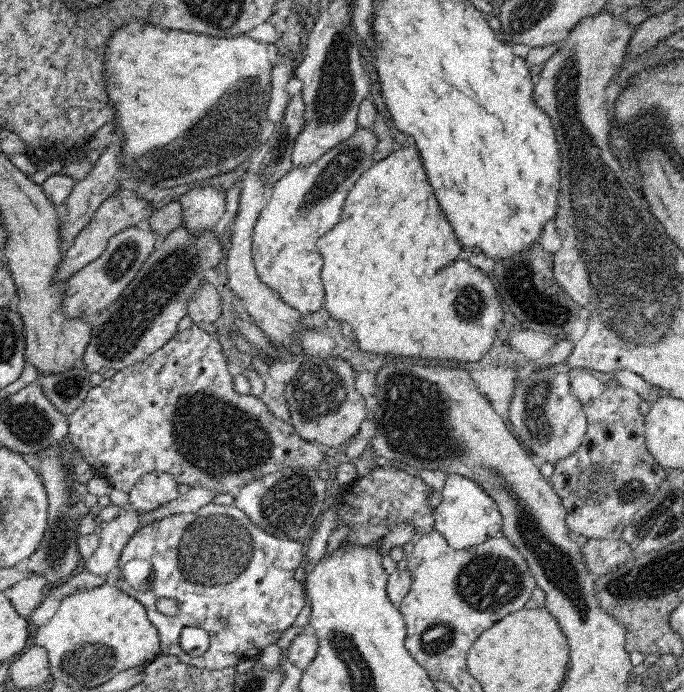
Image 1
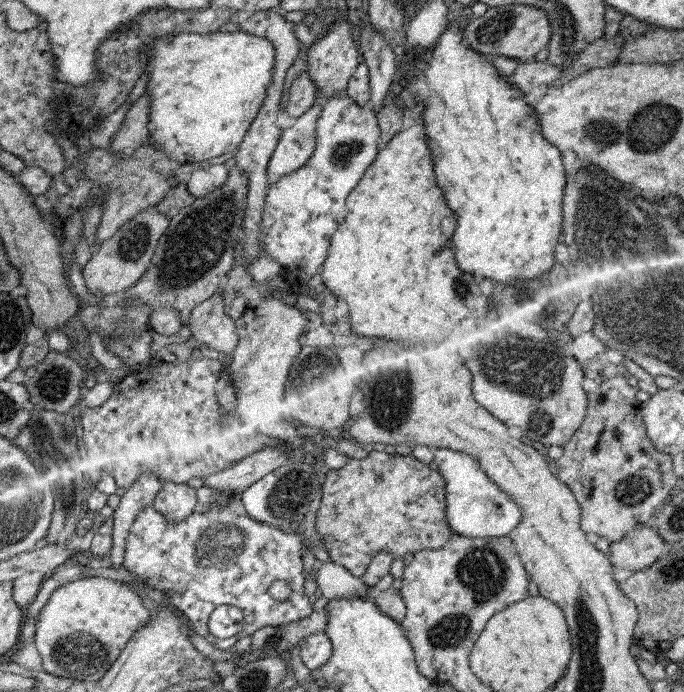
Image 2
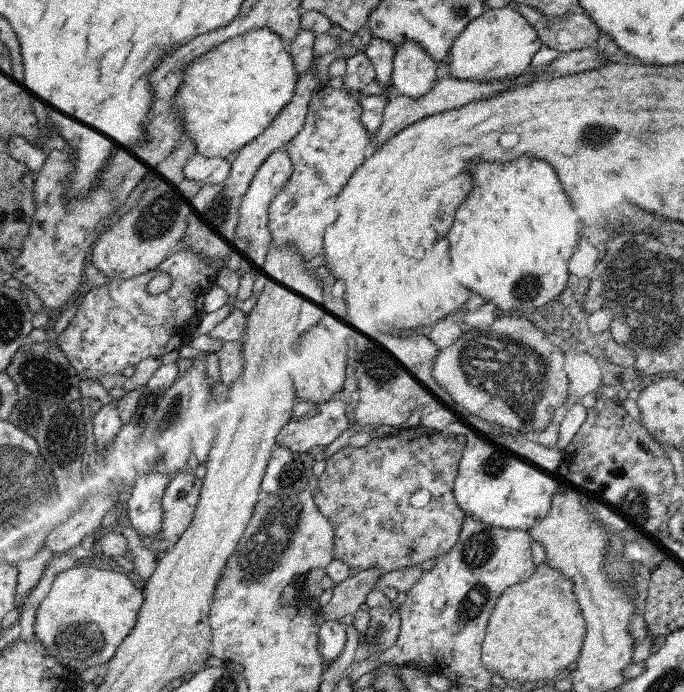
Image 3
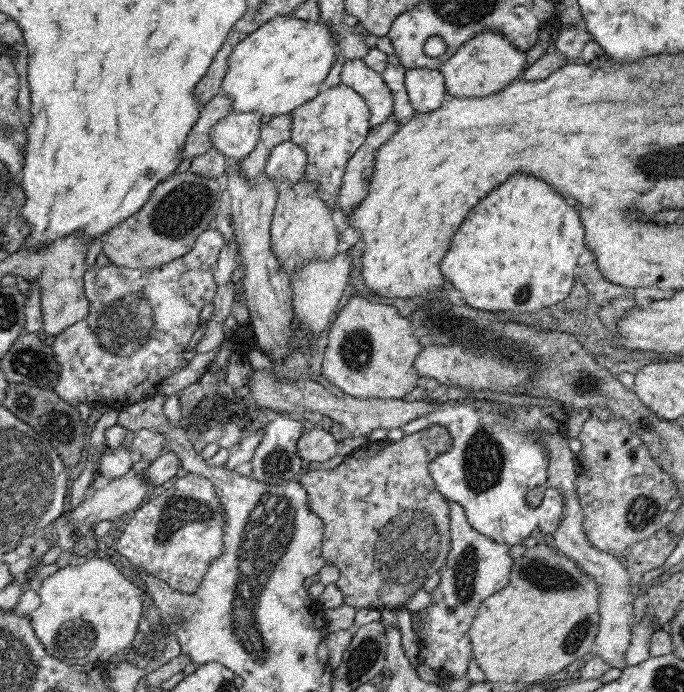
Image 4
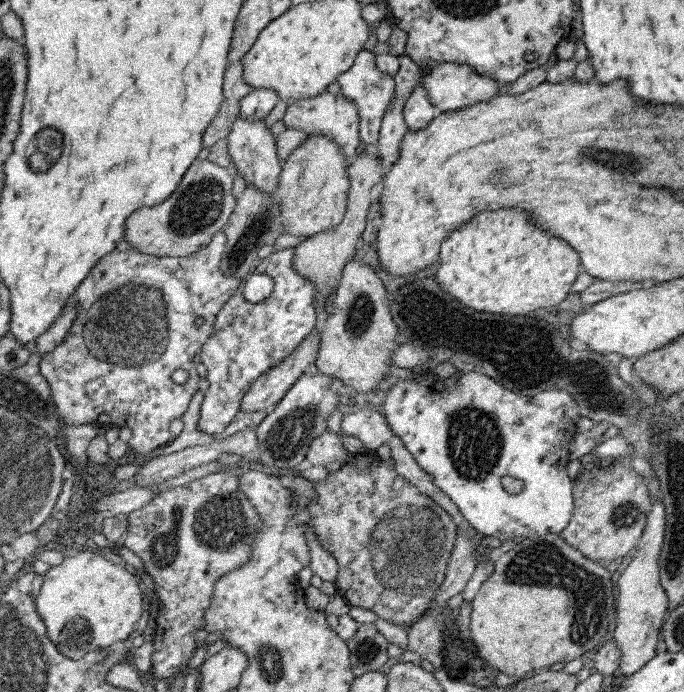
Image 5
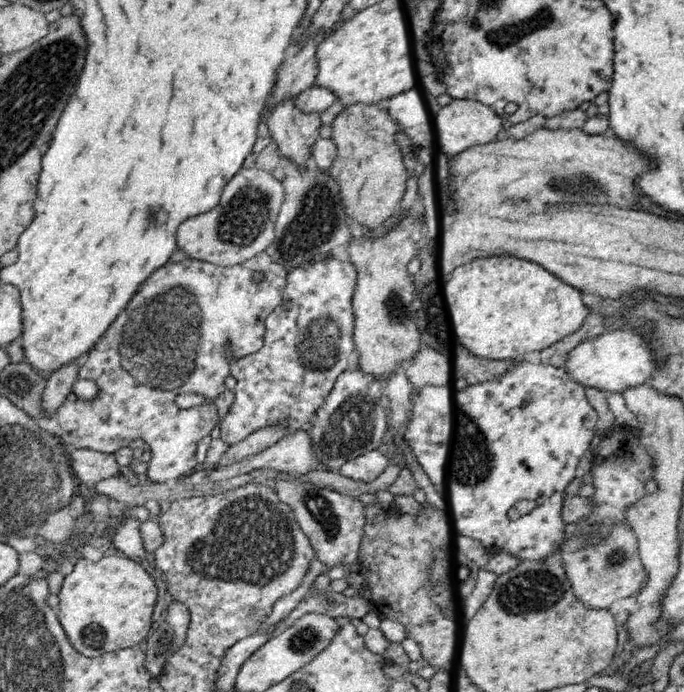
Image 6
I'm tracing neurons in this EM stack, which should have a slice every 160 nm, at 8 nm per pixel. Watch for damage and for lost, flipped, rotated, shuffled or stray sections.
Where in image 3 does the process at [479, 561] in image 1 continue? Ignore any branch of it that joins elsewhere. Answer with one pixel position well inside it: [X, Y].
[443, 620]

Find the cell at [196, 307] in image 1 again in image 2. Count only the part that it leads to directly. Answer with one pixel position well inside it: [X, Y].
[209, 323]

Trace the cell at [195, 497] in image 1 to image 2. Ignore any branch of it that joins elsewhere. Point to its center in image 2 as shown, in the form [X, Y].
[236, 479]

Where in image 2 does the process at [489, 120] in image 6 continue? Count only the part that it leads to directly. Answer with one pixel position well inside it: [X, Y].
[519, 31]

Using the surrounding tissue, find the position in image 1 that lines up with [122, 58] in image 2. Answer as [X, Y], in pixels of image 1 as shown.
[126, 57]

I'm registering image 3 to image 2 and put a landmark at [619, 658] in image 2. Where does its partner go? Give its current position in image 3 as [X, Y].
[627, 647]

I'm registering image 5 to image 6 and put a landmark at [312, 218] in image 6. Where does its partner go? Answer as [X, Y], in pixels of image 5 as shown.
[276, 200]

